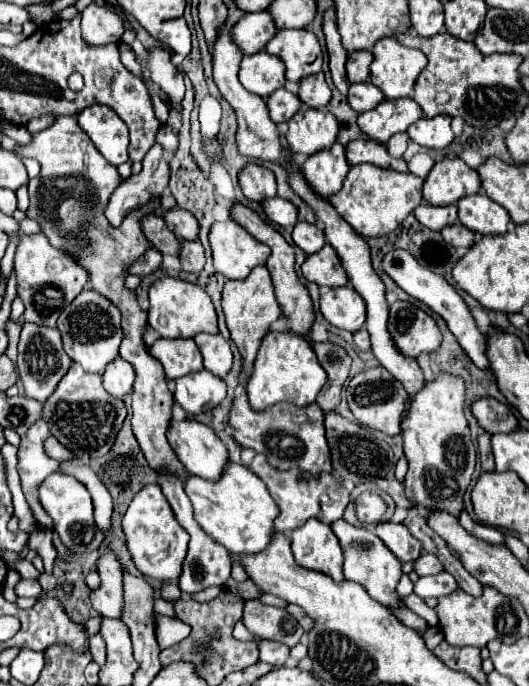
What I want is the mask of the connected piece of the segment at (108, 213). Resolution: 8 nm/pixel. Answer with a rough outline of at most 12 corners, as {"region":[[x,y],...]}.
{"region":[[155,144],[143,170],[115,188],[105,208],[111,226],[161,196],[169,164]]}

